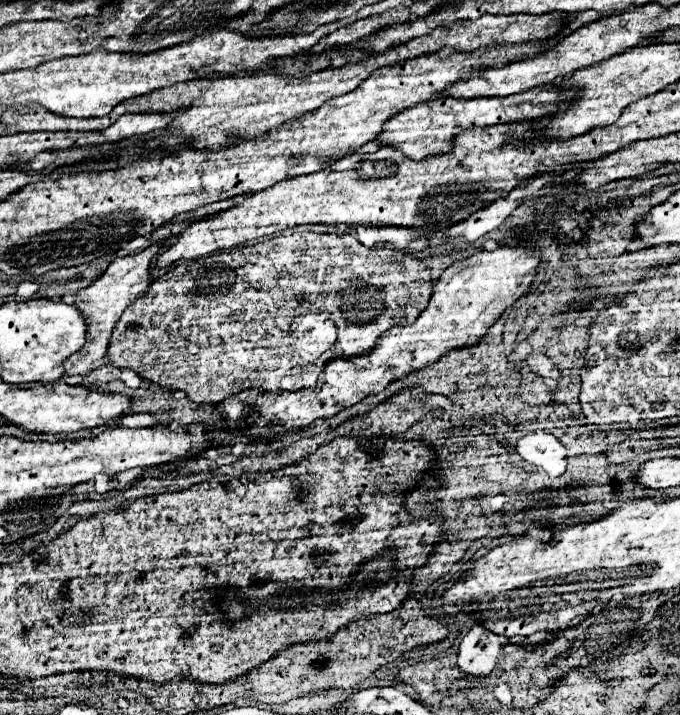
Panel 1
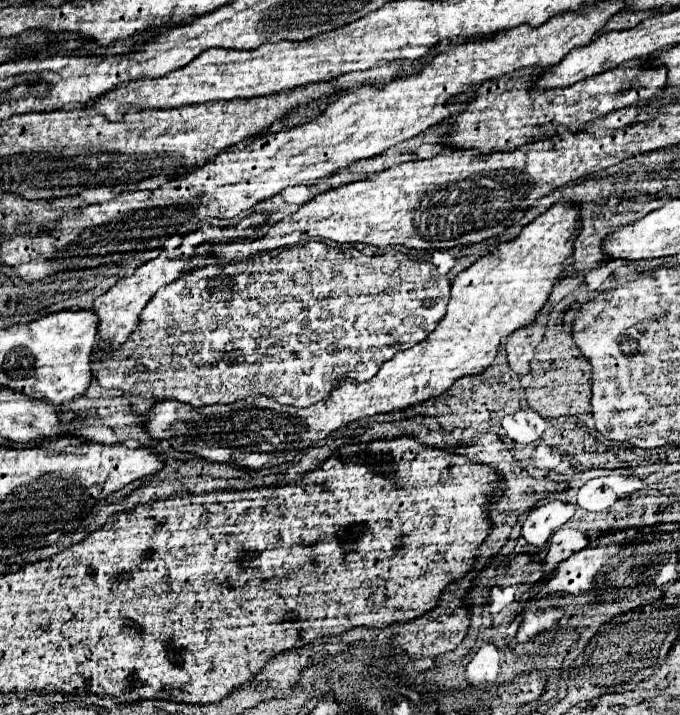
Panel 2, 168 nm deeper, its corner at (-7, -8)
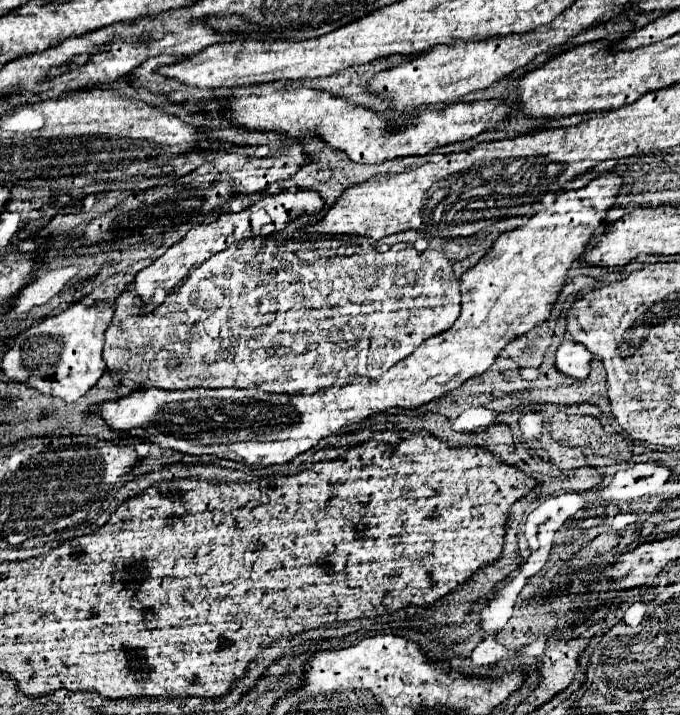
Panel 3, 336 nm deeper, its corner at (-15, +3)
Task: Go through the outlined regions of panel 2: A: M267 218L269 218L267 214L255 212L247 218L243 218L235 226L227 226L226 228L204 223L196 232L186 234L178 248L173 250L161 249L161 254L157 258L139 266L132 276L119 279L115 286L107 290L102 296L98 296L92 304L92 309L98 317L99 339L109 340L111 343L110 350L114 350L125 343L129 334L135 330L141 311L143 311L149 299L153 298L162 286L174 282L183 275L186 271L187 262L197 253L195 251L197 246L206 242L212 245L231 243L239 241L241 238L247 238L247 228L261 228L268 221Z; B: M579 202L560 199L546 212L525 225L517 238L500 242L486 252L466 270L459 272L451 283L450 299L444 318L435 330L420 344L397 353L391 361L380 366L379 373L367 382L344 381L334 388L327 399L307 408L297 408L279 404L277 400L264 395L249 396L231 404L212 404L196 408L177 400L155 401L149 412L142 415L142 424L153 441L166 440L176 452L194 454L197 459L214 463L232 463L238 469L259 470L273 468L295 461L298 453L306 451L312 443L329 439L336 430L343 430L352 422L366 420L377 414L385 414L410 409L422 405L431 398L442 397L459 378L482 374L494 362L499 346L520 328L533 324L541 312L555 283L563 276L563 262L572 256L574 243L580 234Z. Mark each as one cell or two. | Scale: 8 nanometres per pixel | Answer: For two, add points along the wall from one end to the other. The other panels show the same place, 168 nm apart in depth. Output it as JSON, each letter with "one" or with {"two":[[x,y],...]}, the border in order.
{"A":"one","B":"one"}

